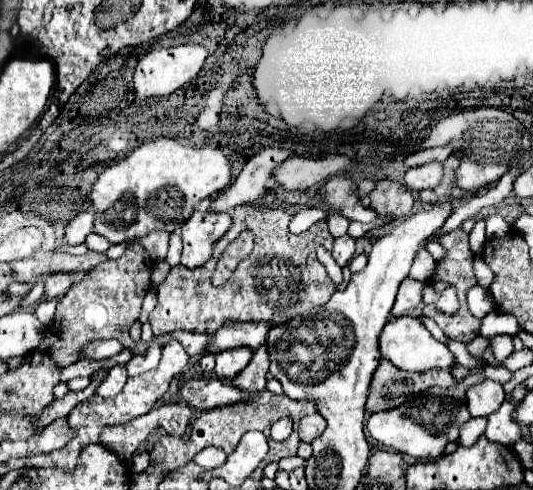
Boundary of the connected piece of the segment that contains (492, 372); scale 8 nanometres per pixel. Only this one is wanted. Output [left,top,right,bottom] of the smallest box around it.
[485,366,513,384]

